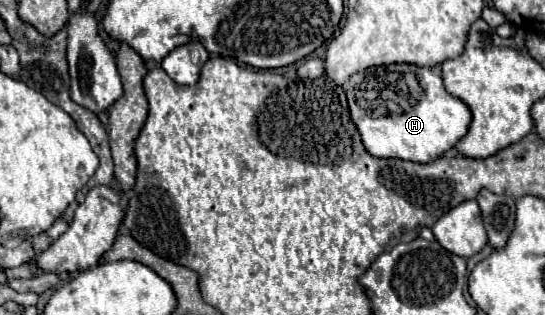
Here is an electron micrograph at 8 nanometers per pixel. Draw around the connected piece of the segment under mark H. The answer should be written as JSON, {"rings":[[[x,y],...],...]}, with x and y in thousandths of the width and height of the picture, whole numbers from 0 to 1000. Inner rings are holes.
{"rings":[[[699,206],[651,232],[633,263],[644,378],[662,429],[662,448],[684,498],[725,498],[761,517],[787,517],[831,473],[857,422],[864,359],[850,321],[828,308],[806,238],[758,206]],[[750,225],[765,232],[769,289],[750,283],[736,244]]]}

